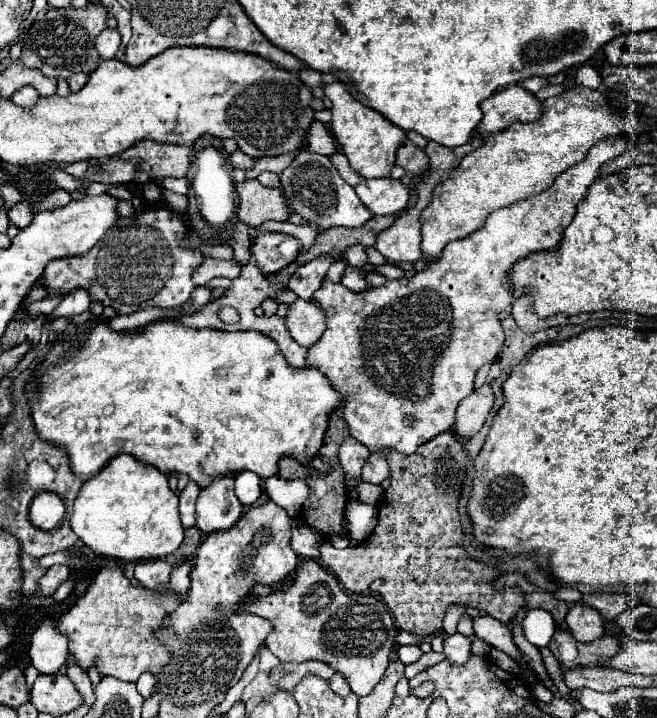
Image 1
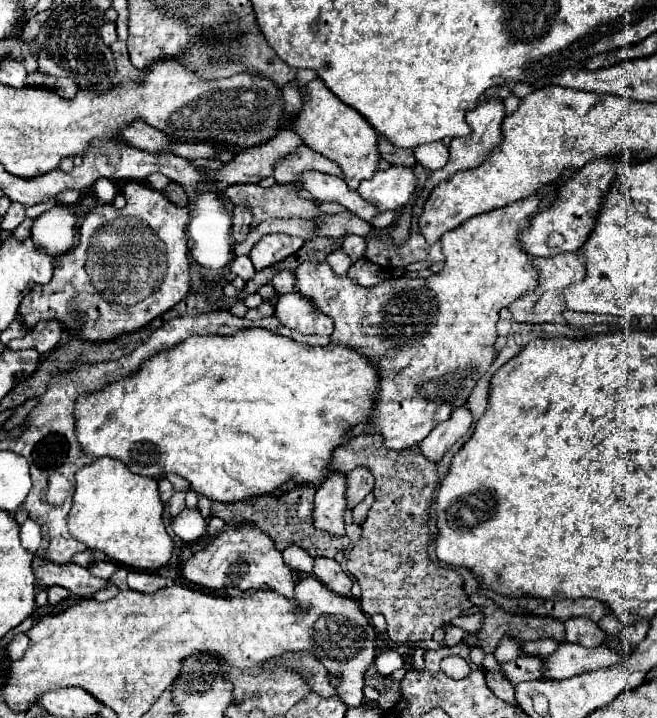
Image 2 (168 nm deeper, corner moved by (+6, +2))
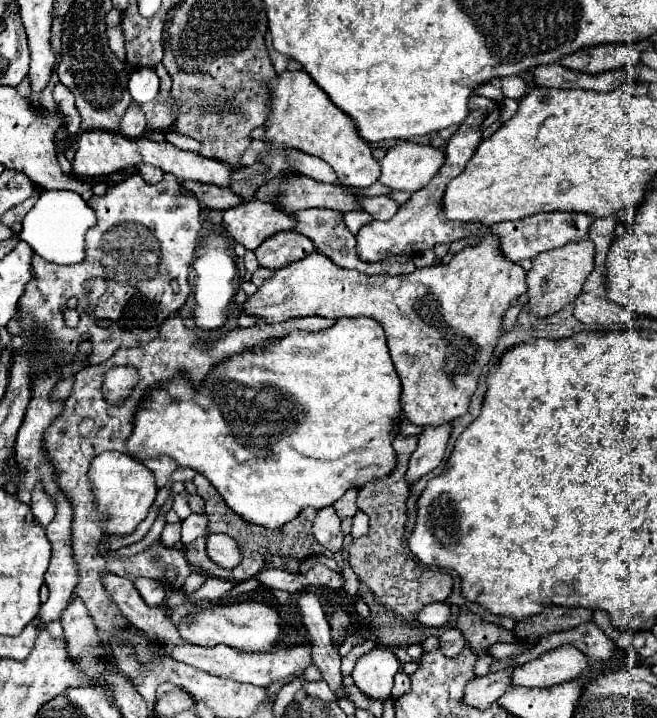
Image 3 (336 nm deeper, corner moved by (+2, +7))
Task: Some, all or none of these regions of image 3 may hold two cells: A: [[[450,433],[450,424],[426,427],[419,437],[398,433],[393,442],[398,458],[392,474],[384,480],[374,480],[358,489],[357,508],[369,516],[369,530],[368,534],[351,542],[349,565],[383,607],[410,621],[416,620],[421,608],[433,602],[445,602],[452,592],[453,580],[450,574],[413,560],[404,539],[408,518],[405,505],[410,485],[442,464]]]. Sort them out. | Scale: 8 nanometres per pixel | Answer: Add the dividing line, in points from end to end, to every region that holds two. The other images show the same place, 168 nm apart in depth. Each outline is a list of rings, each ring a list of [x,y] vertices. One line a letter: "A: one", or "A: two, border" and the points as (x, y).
A: two, border (418, 437), (416, 447), (410, 454), (404, 471), (404, 479), (409, 485)

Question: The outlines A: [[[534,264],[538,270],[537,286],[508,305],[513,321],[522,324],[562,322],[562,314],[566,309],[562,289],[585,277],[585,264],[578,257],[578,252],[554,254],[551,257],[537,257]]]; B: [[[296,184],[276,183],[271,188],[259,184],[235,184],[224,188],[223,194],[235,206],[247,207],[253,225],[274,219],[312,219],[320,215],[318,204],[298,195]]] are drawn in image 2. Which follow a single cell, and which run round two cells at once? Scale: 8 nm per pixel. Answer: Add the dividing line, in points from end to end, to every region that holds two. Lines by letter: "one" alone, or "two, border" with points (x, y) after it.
A: one
B: one

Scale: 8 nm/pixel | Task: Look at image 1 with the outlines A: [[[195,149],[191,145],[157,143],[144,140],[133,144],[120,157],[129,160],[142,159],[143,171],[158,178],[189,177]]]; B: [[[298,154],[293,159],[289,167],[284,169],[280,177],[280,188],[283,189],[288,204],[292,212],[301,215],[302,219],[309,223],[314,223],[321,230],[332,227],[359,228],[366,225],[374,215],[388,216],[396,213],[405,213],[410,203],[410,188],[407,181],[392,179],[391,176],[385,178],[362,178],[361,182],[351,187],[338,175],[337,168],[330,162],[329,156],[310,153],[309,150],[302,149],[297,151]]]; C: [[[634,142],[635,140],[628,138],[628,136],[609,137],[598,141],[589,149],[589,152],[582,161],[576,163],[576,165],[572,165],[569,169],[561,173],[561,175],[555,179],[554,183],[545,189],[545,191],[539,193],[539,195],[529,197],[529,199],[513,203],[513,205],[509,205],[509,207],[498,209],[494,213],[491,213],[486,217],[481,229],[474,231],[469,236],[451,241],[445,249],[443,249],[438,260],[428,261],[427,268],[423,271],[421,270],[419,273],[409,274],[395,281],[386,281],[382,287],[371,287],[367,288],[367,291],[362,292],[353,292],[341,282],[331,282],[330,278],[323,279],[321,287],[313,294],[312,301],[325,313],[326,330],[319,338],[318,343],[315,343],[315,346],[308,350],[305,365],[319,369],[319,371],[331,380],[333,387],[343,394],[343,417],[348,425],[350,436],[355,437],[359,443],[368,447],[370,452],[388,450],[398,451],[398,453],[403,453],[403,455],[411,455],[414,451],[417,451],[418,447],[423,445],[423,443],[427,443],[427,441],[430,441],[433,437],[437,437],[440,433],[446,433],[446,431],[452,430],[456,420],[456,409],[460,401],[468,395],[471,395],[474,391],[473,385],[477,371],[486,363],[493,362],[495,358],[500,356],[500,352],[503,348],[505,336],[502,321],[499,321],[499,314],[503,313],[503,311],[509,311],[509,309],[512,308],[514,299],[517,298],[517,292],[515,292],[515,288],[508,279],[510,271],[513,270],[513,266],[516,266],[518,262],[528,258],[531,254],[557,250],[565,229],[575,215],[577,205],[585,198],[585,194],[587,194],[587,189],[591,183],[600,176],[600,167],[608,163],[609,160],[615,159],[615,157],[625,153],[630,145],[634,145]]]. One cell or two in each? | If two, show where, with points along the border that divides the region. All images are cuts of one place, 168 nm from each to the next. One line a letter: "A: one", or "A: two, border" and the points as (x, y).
A: one
B: two, border (354, 188), (358, 198), (374, 214)
C: one

